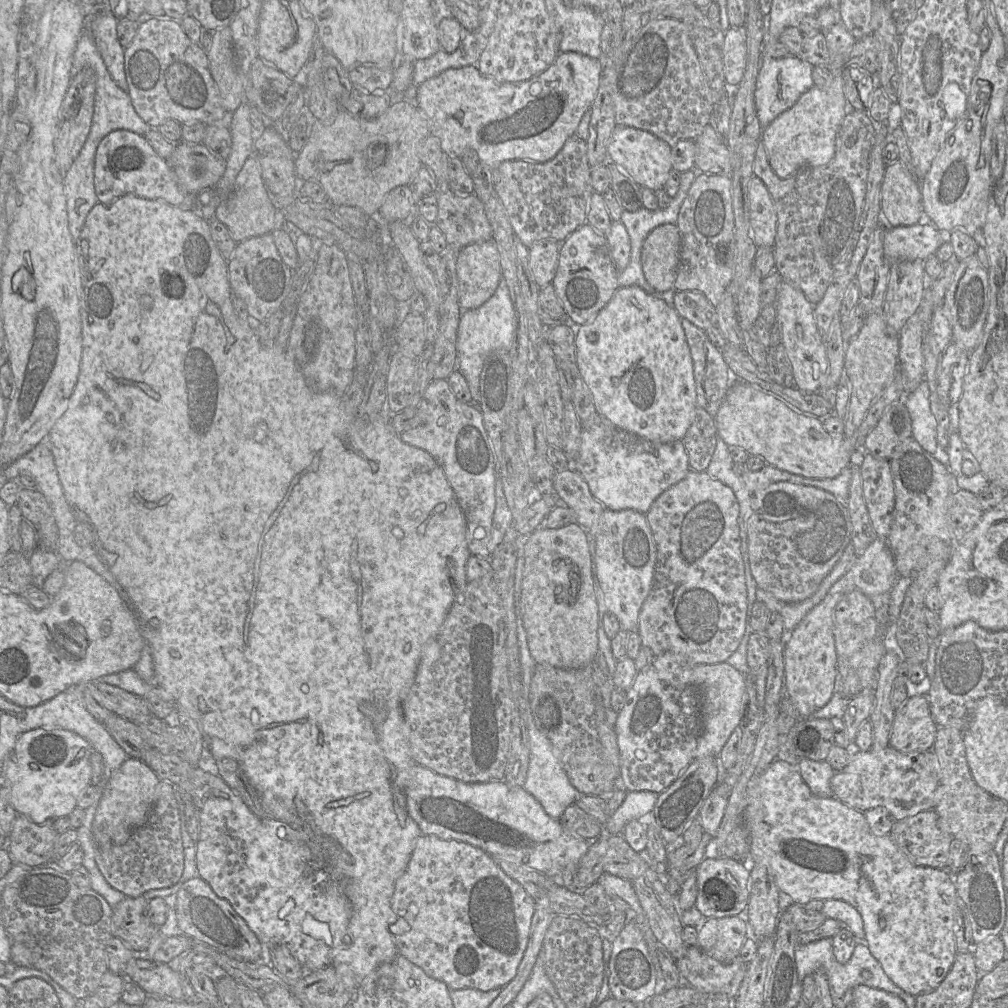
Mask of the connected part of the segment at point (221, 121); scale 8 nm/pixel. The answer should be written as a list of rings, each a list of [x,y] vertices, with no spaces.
[[[144,16],[131,44],[124,50],[124,71],[132,105],[150,127],[156,128],[167,120],[176,120],[181,124],[201,122],[230,128],[233,112],[228,112],[223,106],[219,89],[209,70],[206,51],[189,39],[177,20]]]

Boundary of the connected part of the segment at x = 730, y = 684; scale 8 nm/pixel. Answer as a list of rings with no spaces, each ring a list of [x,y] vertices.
[[[727,662],[696,665],[692,673],[693,684],[698,689],[702,724],[694,758],[710,756],[717,759],[745,714],[748,705],[746,677]]]

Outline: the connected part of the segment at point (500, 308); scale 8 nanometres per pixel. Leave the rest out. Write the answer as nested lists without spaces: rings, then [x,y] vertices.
[[[502,277],[493,295],[481,306],[467,309],[460,315],[457,330],[457,370],[466,379],[472,395],[472,403],[478,400],[478,377],[484,359],[494,350],[508,350],[514,342],[518,327],[516,310],[509,288]]]

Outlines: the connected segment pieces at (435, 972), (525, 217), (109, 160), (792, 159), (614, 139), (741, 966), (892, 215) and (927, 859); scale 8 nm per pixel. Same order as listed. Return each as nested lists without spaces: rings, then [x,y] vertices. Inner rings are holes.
[[[420,834],[405,869],[396,881],[391,897],[391,910],[392,922],[389,924],[389,931],[399,955],[420,967],[429,977],[445,983],[449,989],[473,988],[489,991],[503,988],[515,977],[528,945],[532,917],[535,911],[535,900],[520,884],[503,872],[491,855],[484,850],[462,841],[444,840],[434,835]]]
[[[576,134],[570,136],[550,160],[505,160],[492,169],[494,189],[511,223],[513,232],[524,245],[554,238],[566,239],[586,222],[594,189],[590,179],[587,142]]]
[[[114,130],[99,143],[95,155],[94,185],[100,203],[110,203],[120,197],[137,197],[165,202],[184,210],[199,210],[198,194],[185,191],[168,161],[158,155],[144,136],[129,130]]]
[[[833,73],[834,81],[828,88],[813,86],[788,110],[781,113],[769,126],[762,130],[762,143],[773,171],[780,178],[788,178],[805,166],[826,165],[835,155],[836,135],[845,115],[849,112],[841,73]]]
[[[616,125],[607,147],[608,159],[639,185],[652,191],[663,189],[673,170],[671,146],[652,133],[625,125]]]
[[[698,946],[687,947],[684,956],[675,960],[676,967],[683,982],[707,994],[722,993],[734,1001],[744,979],[747,964],[735,960],[731,964],[723,964],[707,955]]]
[[[901,161],[885,167],[880,205],[886,229],[915,225],[924,213],[920,181]]]
[[[934,810],[896,820],[889,836],[912,864],[950,872],[948,859],[953,837],[939,828]]]

